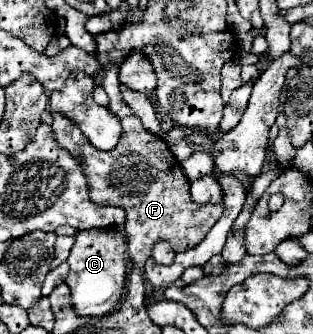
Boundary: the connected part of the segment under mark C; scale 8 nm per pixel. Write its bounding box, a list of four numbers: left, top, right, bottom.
[65,229,127,317]

